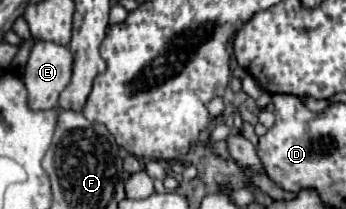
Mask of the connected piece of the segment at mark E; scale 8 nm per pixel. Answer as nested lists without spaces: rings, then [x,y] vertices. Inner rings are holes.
[[[36,40],[32,50],[30,50],[30,58],[26,62],[26,70],[22,76],[22,80],[28,88],[30,108],[48,110],[48,108],[58,106],[58,96],[68,86],[68,82],[72,78],[72,66],[74,66],[74,56],[72,56],[68,46],[58,46],[54,42]]]

